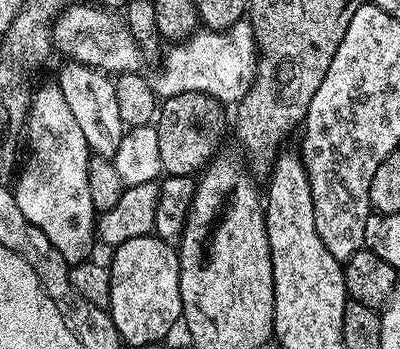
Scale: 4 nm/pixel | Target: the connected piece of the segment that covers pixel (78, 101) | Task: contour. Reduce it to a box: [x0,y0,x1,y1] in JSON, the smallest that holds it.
[58,61,126,159]

